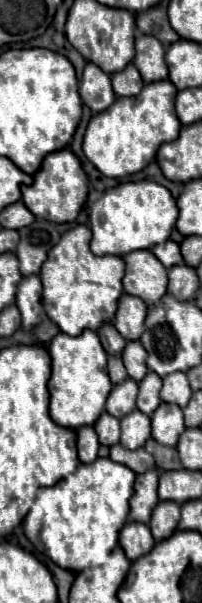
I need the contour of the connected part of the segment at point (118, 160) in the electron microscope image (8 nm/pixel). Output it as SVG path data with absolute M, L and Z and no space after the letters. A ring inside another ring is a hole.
M171 80L147 82L137 96L117 98L113 106L97 112L89 124L83 138L83 152L97 166L97 170L109 178L123 178L143 170L153 158L163 142L171 142L181 130L181 122L175 114L175 94L177 88Z

